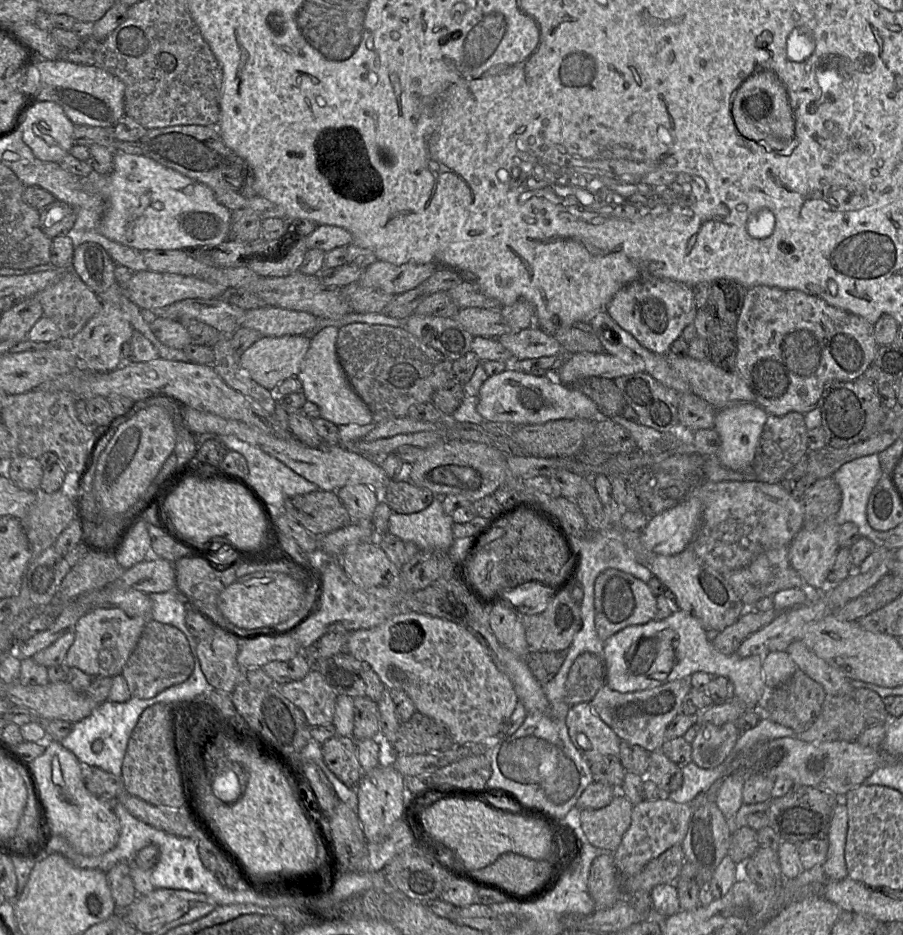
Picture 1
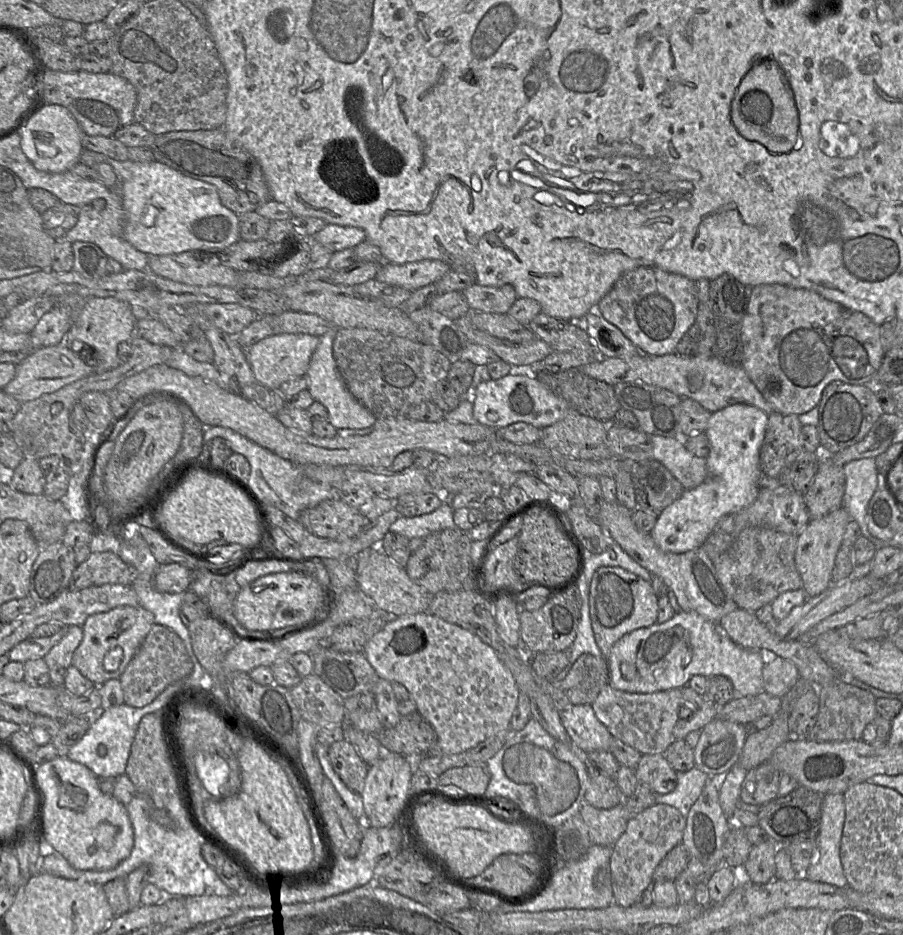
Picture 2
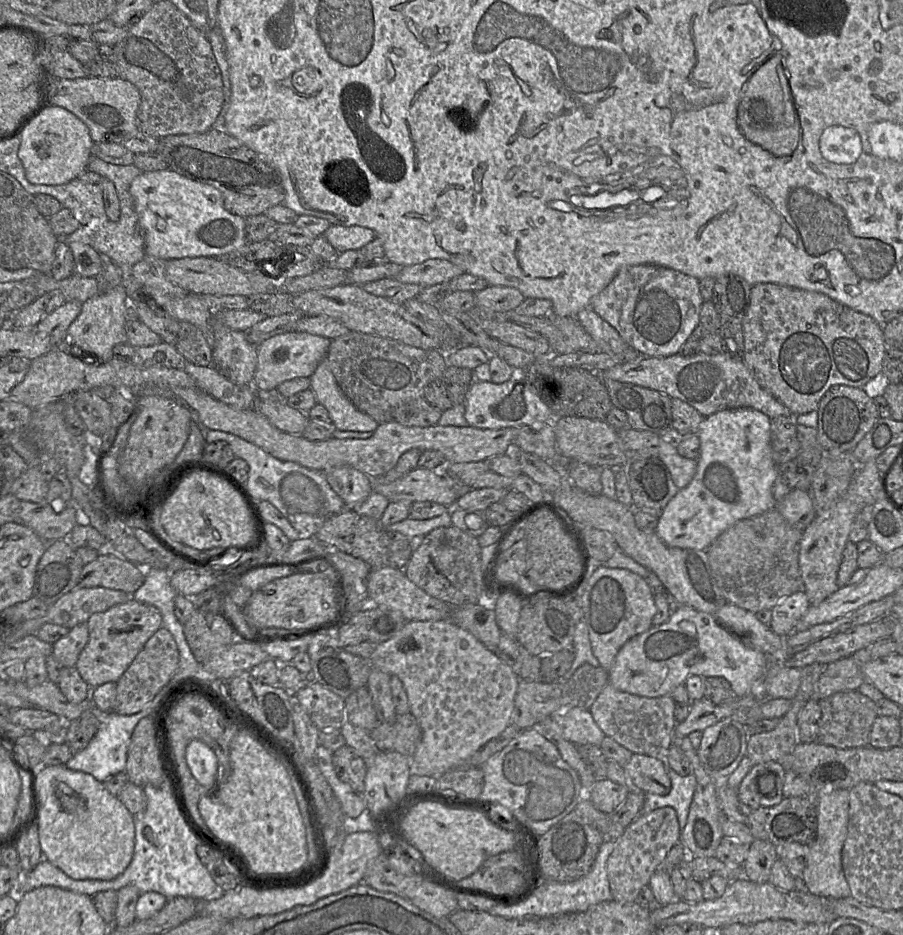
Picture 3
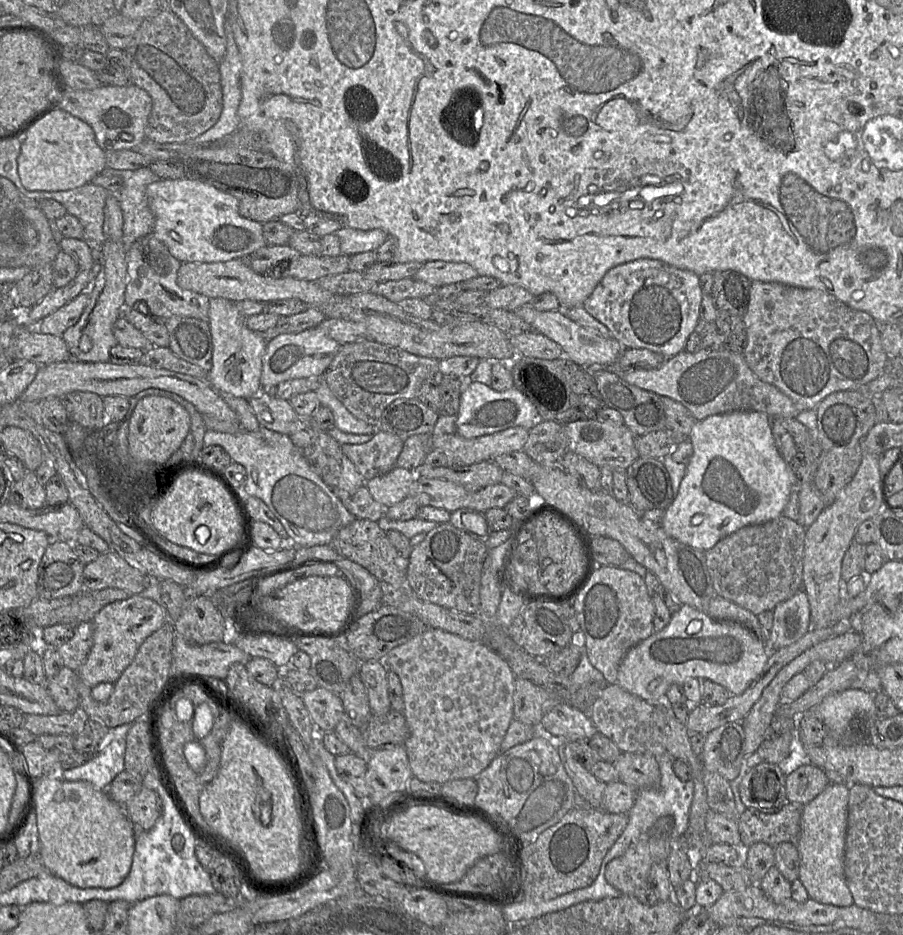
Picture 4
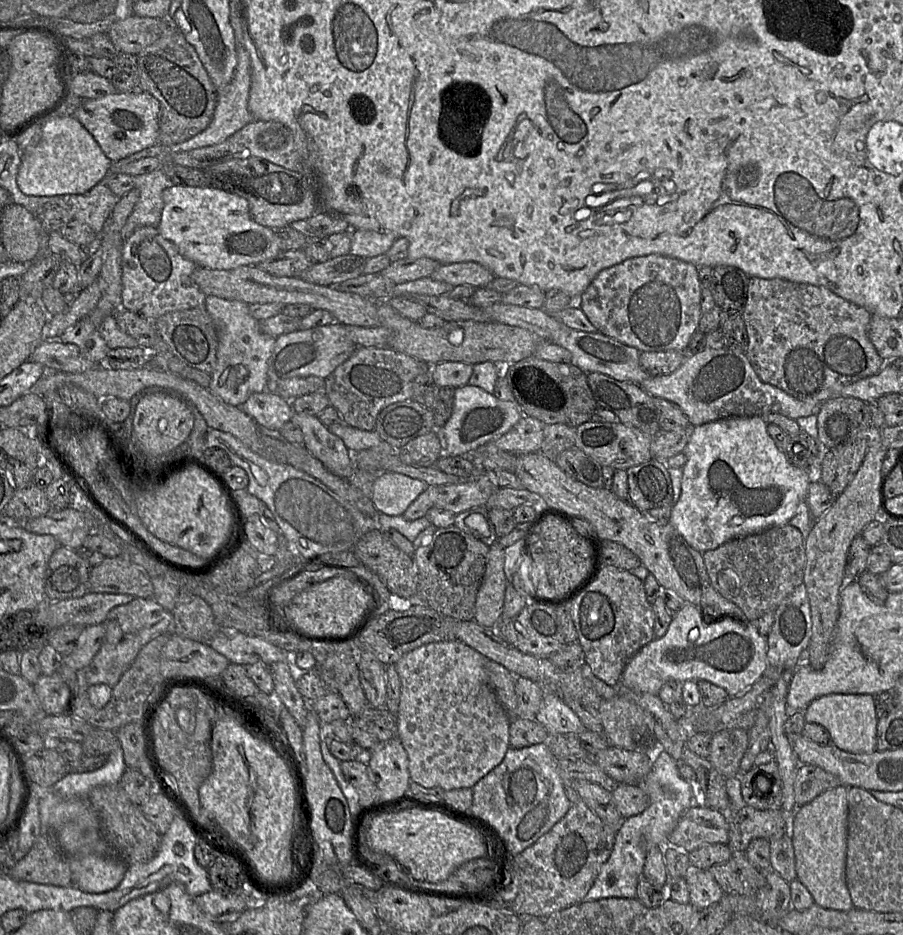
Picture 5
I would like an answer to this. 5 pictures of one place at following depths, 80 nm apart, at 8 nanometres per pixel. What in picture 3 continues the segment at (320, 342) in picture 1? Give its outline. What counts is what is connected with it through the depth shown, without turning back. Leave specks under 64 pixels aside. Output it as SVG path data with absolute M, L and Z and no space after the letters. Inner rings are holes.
M327 357L319 364L310 379L311 390L317 403L328 410L337 430L375 432L379 424L356 409L344 395L328 366Z

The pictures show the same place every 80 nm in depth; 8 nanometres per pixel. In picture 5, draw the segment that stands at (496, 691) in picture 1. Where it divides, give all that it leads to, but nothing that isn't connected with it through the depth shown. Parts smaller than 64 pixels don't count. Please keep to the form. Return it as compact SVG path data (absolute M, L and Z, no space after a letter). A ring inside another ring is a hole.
M459 640L432 642L422 645L406 653L394 665L401 682L400 703L396 715L397 737L402 743L408 756L408 771L410 780L425 787L440 787L444 791L458 788L472 788L488 772L499 765L505 757L509 744L511 719L498 702L484 670L484 661L487 658Z

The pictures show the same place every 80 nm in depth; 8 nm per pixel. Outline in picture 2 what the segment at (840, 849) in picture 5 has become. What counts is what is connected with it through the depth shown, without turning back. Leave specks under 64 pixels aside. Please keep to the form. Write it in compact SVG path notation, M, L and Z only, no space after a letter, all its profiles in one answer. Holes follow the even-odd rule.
M844 794L823 795L821 825L815 839L816 858L803 875L810 881L845 889L848 886L840 848L846 817Z

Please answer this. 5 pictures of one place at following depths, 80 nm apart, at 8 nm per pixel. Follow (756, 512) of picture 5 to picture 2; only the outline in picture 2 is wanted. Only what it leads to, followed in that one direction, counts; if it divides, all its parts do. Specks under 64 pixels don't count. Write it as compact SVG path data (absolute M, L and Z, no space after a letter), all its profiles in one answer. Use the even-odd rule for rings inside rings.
M744 403L733 404L713 412L705 434L710 442L706 458L707 475L697 487L684 490L681 496L657 516L650 535L662 551L684 553L701 547L724 516L751 505L760 490L760 449L763 444L768 414Z

